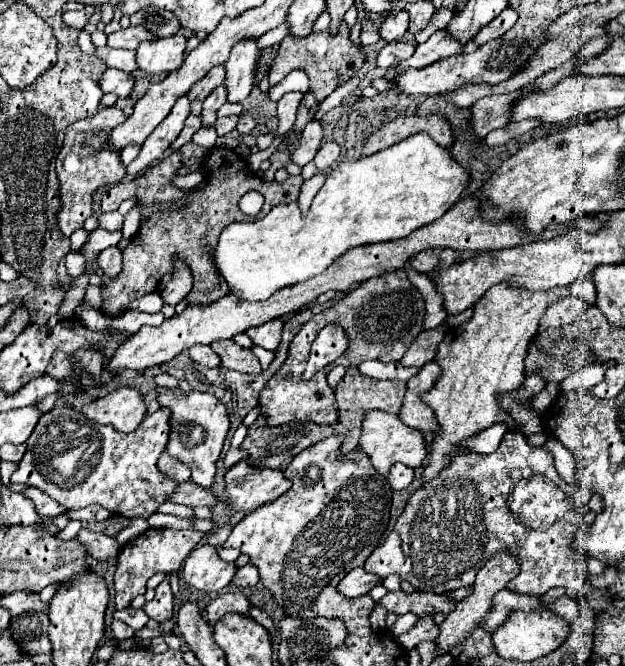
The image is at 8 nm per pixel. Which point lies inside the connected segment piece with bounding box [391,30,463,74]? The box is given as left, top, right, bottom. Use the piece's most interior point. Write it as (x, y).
(440, 45)

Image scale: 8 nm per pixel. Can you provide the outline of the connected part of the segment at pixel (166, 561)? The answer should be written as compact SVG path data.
M147 530L145 534L137 536L131 544L125 544L119 558L117 558L117 572L115 572L115 604L117 610L123 610L131 604L131 600L139 594L145 594L147 580L155 572L171 574L181 568L181 562L187 558L191 550L205 540L203 532L195 530Z

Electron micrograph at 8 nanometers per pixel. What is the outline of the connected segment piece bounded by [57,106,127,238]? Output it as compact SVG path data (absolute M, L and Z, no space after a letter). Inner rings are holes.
M111 106L101 108L95 116L79 120L73 126L69 126L63 140L63 148L57 156L57 176L61 182L59 200L63 202L63 208L57 214L57 224L63 236L69 238L75 230L83 228L83 222L93 214L93 194L99 188L123 180L125 166L119 158L119 150L107 152L105 142L109 142L109 130L113 130L113 126L119 126L125 120L127 116L117 106Z

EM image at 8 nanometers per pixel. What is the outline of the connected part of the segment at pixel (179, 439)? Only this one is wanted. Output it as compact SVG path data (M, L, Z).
M159 388L159 402L161 402L161 406L171 408L171 412L173 412L167 452L171 456L177 456L187 466L193 468L191 480L195 484L209 488L215 482L217 460L223 450L225 436L229 432L229 416L227 416L225 406L213 394L203 394L203 392L195 392L195 390L185 394L179 388L175 388L175 390Z

